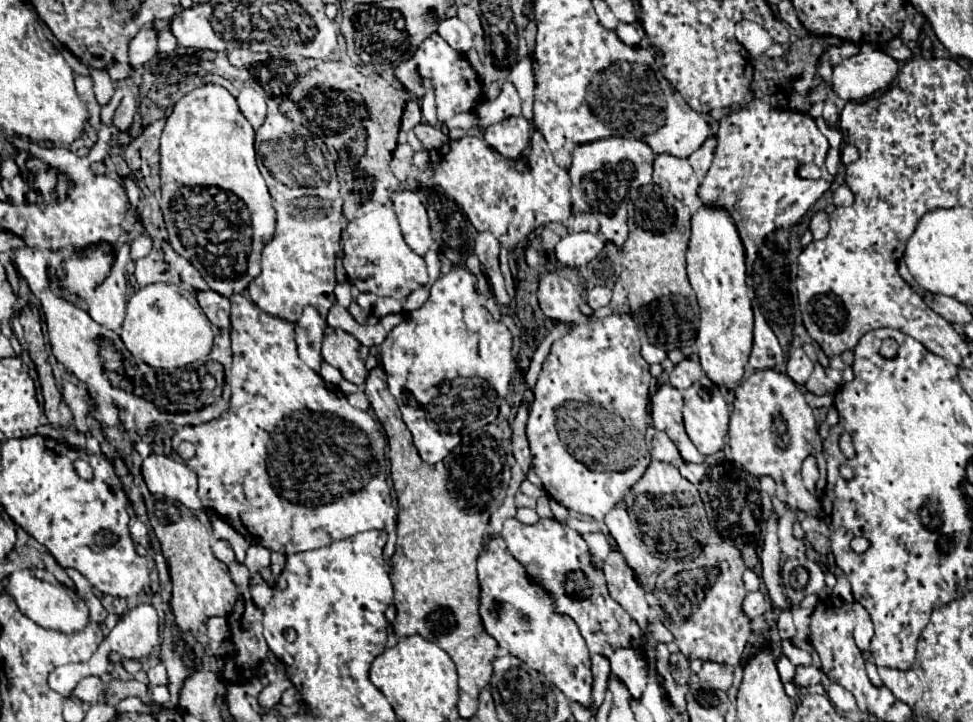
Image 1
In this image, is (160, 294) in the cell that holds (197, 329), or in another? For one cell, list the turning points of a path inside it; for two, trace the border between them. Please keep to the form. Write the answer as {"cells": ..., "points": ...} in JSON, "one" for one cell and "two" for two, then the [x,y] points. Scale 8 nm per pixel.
{"cells":"one","points":[[173,318]]}

